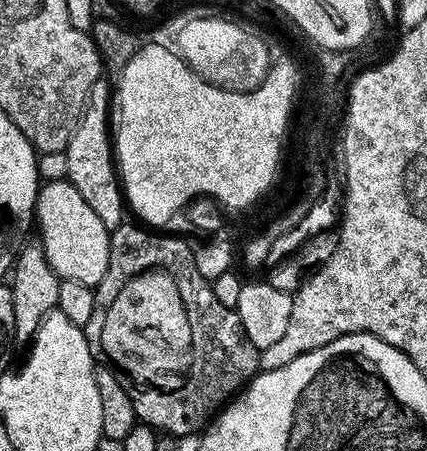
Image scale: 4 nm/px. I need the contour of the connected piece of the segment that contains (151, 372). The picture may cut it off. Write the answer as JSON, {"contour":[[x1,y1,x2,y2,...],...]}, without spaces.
{"contour":[[150,270,144,274,139,274,133,280,129,280,129,284,125,284,125,288,121,288,121,293,117,295,117,300,113,300,109,304,109,312,105,312,105,320,98,323,99,329,99,346,103,349,103,354,108,363,116,371,128,374,131,382,140,382,141,384,150,384,155,382,155,386,179,386,179,382,183,382,183,370,187,370,187,334,193,329,193,318,187,315,188,303,185,301,181,291,177,288,177,284,173,280,173,276,169,276,163,270]]}

